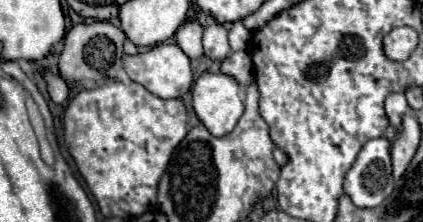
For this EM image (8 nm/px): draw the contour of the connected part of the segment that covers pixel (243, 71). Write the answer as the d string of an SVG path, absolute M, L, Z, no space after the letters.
M245 50L233 52L223 60L221 72L233 76L241 86L249 86L253 80L253 62L249 60L249 54Z

